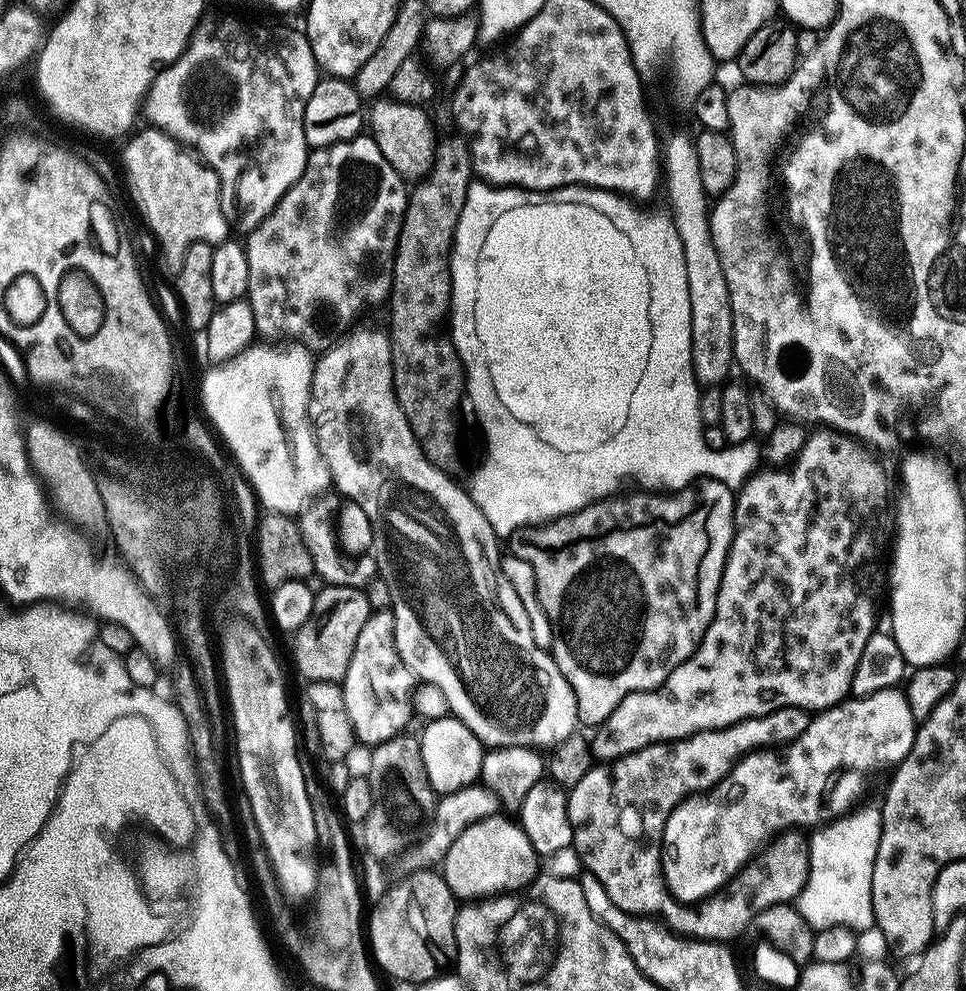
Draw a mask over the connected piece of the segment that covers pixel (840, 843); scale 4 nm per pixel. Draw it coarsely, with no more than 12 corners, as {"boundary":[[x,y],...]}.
{"boundary":[[879,807],[811,833],[794,907],[814,930],[871,929]]}

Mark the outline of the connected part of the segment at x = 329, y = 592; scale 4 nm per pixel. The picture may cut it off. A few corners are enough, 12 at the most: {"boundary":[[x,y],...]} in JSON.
{"boundary":[[367,591],[316,592],[294,634],[305,681],[340,682],[373,611]]}

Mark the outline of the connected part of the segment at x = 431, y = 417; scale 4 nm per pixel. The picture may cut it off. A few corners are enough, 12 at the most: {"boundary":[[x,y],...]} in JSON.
{"boundary":[[435,145],[392,260],[392,385],[451,469],[464,368],[439,328],[472,146]]}

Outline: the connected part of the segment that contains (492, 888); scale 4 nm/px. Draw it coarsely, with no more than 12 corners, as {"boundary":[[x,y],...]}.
{"boundary":[[515,819],[466,826],[442,875],[457,901],[527,888],[542,864]]}

